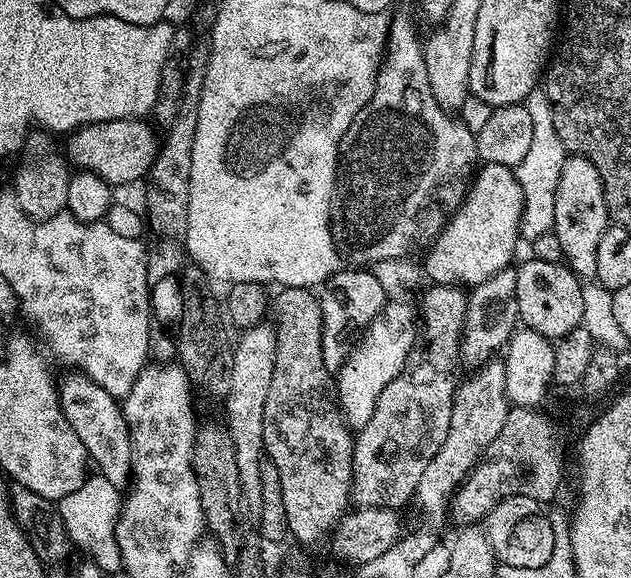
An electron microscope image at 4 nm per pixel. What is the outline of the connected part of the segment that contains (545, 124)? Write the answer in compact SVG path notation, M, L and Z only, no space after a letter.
M535 89L524 100L524 106L532 117L532 149L520 161L516 169L520 189L524 193L524 209L520 221L519 236L523 240L531 241L548 234L554 230L554 218L556 217L556 185L560 185L560 173L564 169L568 158L565 145L560 141L556 133L556 125L552 125L552 109L545 90Z

